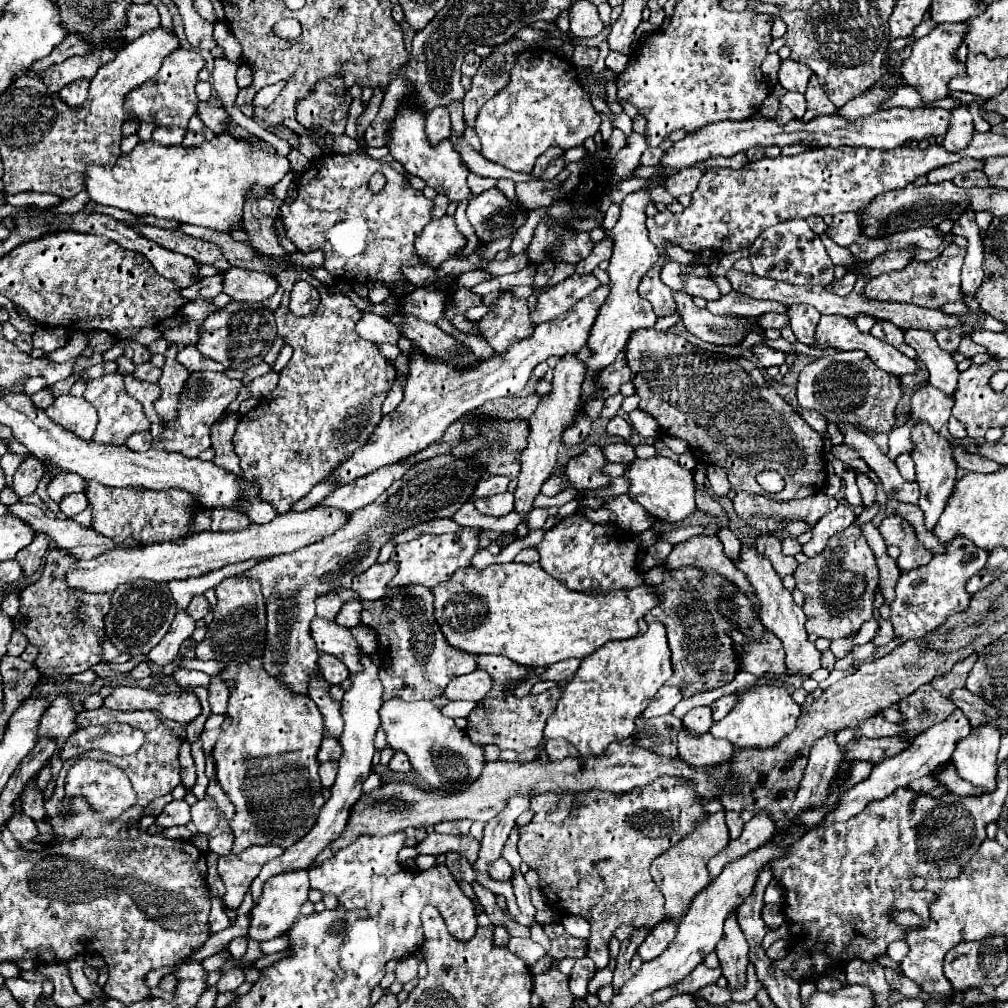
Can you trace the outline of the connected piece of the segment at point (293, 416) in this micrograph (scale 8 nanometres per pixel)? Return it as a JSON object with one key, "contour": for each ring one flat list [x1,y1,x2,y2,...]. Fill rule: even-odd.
{"contour":[[281,270,275,274,275,278,285,290,279,308,273,312,277,334,293,348,293,358,281,370,277,388,269,396,263,396,251,412,241,416,237,432,233,434,233,446,245,480,255,480,261,488,261,498,271,502,279,514,285,514,293,502,309,494,315,484,325,480,333,468,345,462,361,444,369,440,383,416,381,404,395,380,395,368,389,366,389,360,379,354,379,348,371,348,369,342,357,336,355,322,361,318,361,312,345,294,329,294,325,288,319,288,319,280,305,270],[295,280,309,282,321,294,317,310,301,318,291,314,287,308,289,292]]}

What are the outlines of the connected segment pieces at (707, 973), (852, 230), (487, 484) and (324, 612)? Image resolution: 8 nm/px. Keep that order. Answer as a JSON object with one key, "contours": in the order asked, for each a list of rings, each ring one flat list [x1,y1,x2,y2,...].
{"contours":[[[699,964,699,966,689,974,689,976,685,976,685,980,683,980,685,986,675,988,673,994,677,994,677,992,693,994,693,992,697,992,697,990,703,988,703,986,717,982,719,976,721,976,721,968,715,968,715,970,713,970,713,968,707,968,705,964]],[[841,212,841,216,833,216,833,224,827,228,829,238,837,246,849,246,859,240,859,216,855,212]],[[489,476,485,480,481,480,473,492,473,500,479,500,479,498,487,498,487,496,493,496,493,494,499,494,499,492,505,492,507,490,507,484,509,484,509,478,505,476]],[[323,594,317,598,317,616,325,620,335,620,337,612,341,610,343,600,337,594]]]}

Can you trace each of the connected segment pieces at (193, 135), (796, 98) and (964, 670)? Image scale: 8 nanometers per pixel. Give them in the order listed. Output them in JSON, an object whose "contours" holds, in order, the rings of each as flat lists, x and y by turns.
{"contours":[[[187,130,187,134,185,134,185,140,183,140,183,144,185,146,199,146,199,144,203,144,205,140,209,140,209,138,213,138,215,134,211,134,211,130,203,130,203,132,191,132,191,130]],[[787,92,787,94,783,94,779,98,779,104,789,108,795,114,795,118,803,118,803,114,805,114,805,96,799,94,799,92]],[[973,654,973,656,969,656,969,658,961,660,961,662,957,662,957,664,953,666,953,670,947,672,945,676,937,676,937,678,933,678,933,680,931,680,931,686,933,686,935,690,939,690,945,698,951,698,953,690,957,690,957,688,965,688,967,674,969,674,969,670,973,668,975,660,977,660,977,654]]]}

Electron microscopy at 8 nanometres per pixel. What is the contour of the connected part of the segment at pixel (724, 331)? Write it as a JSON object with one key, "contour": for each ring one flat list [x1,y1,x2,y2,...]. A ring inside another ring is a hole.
{"contour":[[673,292,677,312,681,314,681,322,687,326,689,332,699,336,701,340,717,346,737,346,743,336,747,334,745,326,741,326,731,316,713,316,707,310,693,306,689,294]]}

